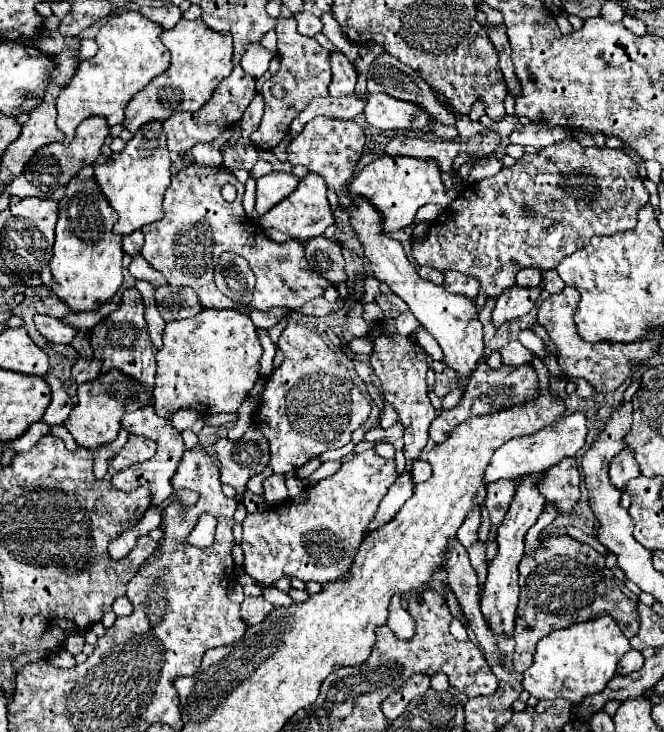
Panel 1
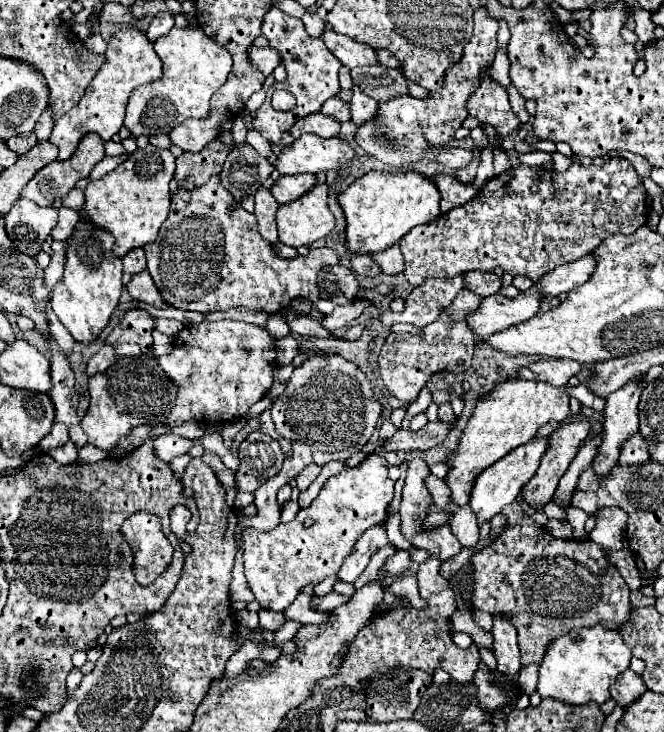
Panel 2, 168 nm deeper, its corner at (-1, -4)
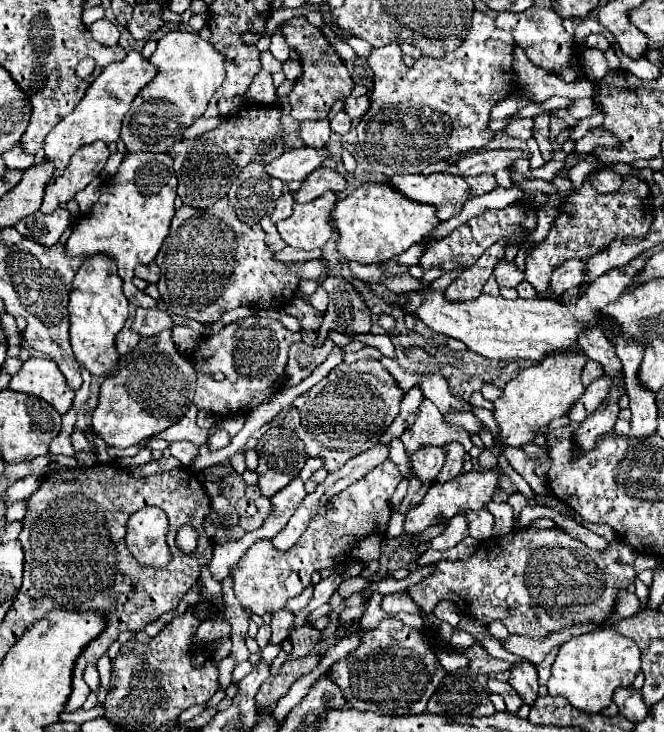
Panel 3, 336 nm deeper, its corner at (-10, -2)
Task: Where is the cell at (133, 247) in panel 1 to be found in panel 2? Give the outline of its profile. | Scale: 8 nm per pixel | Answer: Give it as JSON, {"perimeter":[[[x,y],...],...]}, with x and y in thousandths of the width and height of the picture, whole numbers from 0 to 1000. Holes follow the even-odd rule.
{"perimeter":[[[202,339],[202,344],[193,344],[190,350],[184,350],[187,358],[187,369],[193,374],[205,374],[211,369],[220,366],[220,352],[217,352],[217,342],[214,339]]]}

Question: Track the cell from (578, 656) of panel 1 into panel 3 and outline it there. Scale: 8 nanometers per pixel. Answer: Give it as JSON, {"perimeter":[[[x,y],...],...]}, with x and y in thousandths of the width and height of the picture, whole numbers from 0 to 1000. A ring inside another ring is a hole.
{"perimeter":[[[908,858],[881,869],[860,872],[842,885],[839,902],[830,910],[830,926],[824,929],[827,951],[848,951],[866,967],[884,970],[884,975],[905,973],[920,962],[929,940],[947,940],[965,915],[965,888],[950,872],[935,869],[923,858]]]}

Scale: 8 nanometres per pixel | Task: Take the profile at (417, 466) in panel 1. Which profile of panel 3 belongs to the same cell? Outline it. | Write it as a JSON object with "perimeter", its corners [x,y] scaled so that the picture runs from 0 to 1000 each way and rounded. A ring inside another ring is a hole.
{"perimeter":[[[733,697],[700,699],[706,710],[706,732],[709,735],[736,735],[742,730],[742,702]]]}

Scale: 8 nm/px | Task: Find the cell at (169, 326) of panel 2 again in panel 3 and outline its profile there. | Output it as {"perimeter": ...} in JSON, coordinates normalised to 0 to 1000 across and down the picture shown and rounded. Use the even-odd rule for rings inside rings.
{"perimeter":[[[245,451],[236,462],[215,462],[206,475],[179,489],[179,508],[155,519],[149,552],[140,560],[140,585],[161,609],[194,612],[218,604],[282,566],[294,519],[291,495],[264,478],[258,451]]]}

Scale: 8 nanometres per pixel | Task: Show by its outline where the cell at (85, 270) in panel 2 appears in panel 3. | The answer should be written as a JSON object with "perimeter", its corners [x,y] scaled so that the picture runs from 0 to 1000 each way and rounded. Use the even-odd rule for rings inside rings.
{"perimeter":[[[143,347],[134,350],[119,372],[110,380],[110,396],[104,407],[104,437],[107,437],[107,475],[110,484],[128,505],[149,516],[170,514],[176,508],[179,484],[173,478],[173,459],[188,445],[191,429],[191,407],[185,402],[185,385],[176,377],[173,355]]]}

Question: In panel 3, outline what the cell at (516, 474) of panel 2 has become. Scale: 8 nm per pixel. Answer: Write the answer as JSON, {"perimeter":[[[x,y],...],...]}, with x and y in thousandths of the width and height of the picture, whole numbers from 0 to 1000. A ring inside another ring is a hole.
{"perimeter":[[[700,645],[670,661],[661,661],[655,658],[643,675],[637,678],[637,683],[616,694],[613,705],[610,705],[610,716],[607,716],[607,724],[613,730],[634,730],[637,724],[643,724],[646,719],[658,719],[661,713],[670,713],[670,710],[679,710],[682,705],[688,702],[697,702],[703,697],[724,697],[730,686],[736,686],[745,675],[745,667],[748,667],[752,656],[748,656],[748,648],[745,645]]]}

